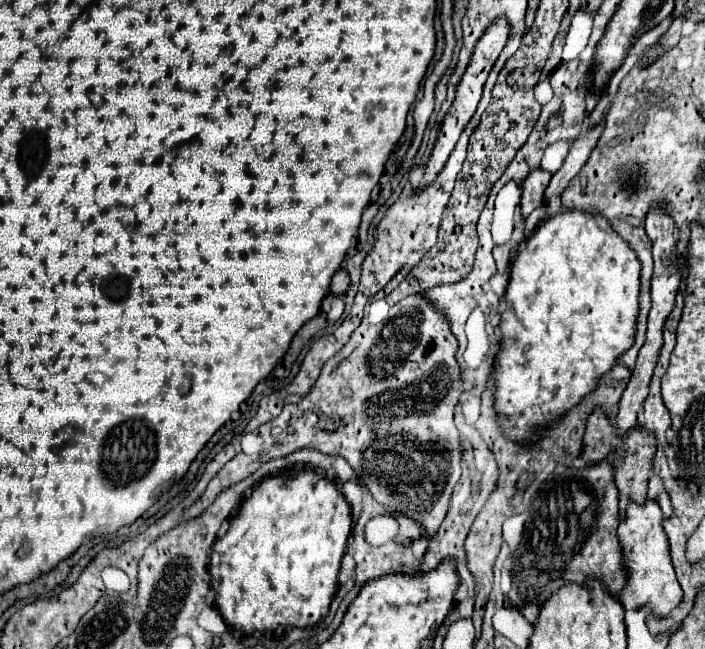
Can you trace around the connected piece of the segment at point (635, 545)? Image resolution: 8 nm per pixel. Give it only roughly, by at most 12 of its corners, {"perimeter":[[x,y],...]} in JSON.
{"perimeter":[[651,498],[629,504],[617,528],[631,572],[625,610],[667,616],[681,602]]}

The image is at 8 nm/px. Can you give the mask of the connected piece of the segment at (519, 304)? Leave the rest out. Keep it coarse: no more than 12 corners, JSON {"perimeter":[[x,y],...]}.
{"perimeter":[[543,220],[501,308],[495,408],[535,442],[633,344],[641,264]]}

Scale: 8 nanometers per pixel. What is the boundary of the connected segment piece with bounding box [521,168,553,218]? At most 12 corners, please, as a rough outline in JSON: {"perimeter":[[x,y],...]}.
{"perimeter":[[533,170],[523,182],[521,216],[543,204],[551,172]]}

